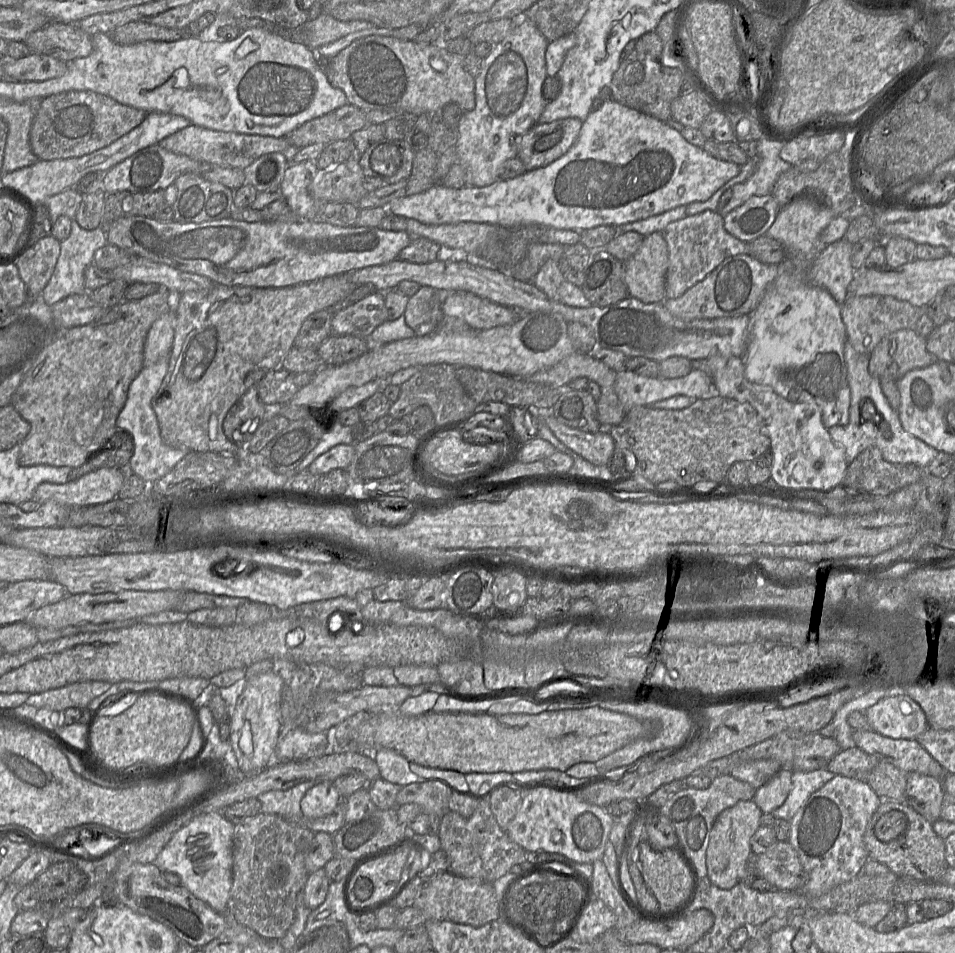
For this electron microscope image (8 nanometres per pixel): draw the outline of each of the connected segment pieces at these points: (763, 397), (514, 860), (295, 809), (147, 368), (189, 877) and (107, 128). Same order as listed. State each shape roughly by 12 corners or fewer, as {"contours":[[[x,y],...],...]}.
{"contours":[[[707,358],[713,393],[750,403],[782,490],[829,491],[848,467],[815,403]],[[488,795],[469,818],[440,819],[453,874],[493,883],[526,851],[497,823]],[[316,783],[258,795],[261,812],[303,818],[301,800]],[[162,358],[131,382],[117,417],[134,450],[127,471],[147,484],[188,452],[166,445],[152,399],[168,370]],[[198,815],[153,863],[220,914],[232,887],[234,825]],[[93,91],[42,99],[39,160],[80,157],[148,113]]]}

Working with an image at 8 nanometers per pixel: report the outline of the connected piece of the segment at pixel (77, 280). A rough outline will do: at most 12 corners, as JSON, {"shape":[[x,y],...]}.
{"shape":[[71,219],[54,272],[41,292],[52,306],[86,293],[85,270],[107,244],[101,227]]}

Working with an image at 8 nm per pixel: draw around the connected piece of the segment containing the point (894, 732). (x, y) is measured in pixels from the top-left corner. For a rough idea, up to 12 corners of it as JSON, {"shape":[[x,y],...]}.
{"shape":[[902,693],[865,715],[872,731],[917,740],[929,727],[918,703]]}

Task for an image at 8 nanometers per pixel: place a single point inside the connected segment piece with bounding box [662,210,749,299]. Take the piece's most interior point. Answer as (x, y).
(697, 244)

